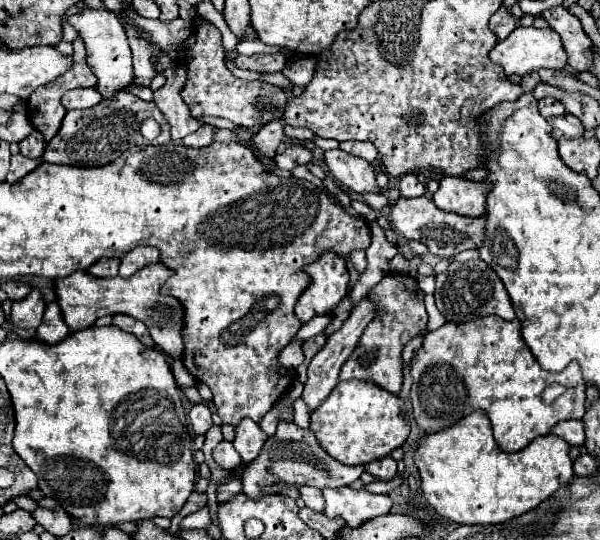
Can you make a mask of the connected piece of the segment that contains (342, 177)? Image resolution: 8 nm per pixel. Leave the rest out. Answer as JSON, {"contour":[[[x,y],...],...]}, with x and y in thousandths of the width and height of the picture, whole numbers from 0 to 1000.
{"contour":[[[568,276],[542,280],[542,302],[552,324],[578,350],[608,361],[608,357],[635,357],[635,346],[625,335],[625,309],[602,291],[578,287]]]}

